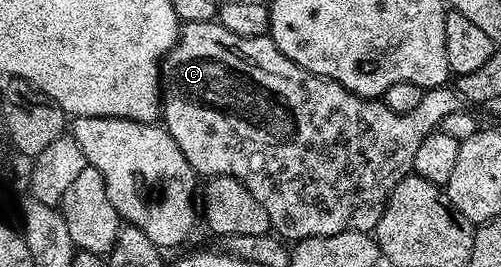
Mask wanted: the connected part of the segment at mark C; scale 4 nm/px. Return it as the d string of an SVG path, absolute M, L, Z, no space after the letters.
M219 20L206 23L183 23L176 44L172 46L172 50L164 56L164 60L160 63L160 84L162 86L162 124L174 139L174 143L178 143L178 147L182 147L182 155L186 155L186 163L190 163L192 172L204 179L209 177L238 179L238 183L242 183L246 187L246 191L250 191L250 195L254 195L254 199L258 199L258 203L262 203L262 207L266 207L266 215L270 219L275 236L288 243L295 243L311 237L338 235L342 231L366 233L375 230L390 191L403 177L412 173L414 155L418 152L422 139L426 139L426 135L437 132L443 117L454 111L465 111L466 109L463 93L452 87L441 87L427 90L422 103L418 103L418 107L414 107L414 111L395 113L393 109L384 104L383 100L362 98L336 81L319 77L298 67L293 61L286 59L286 55L282 55L282 51L278 51L271 36L242 39L242 35L234 35L234 31L226 31L226 27L222 27Z

